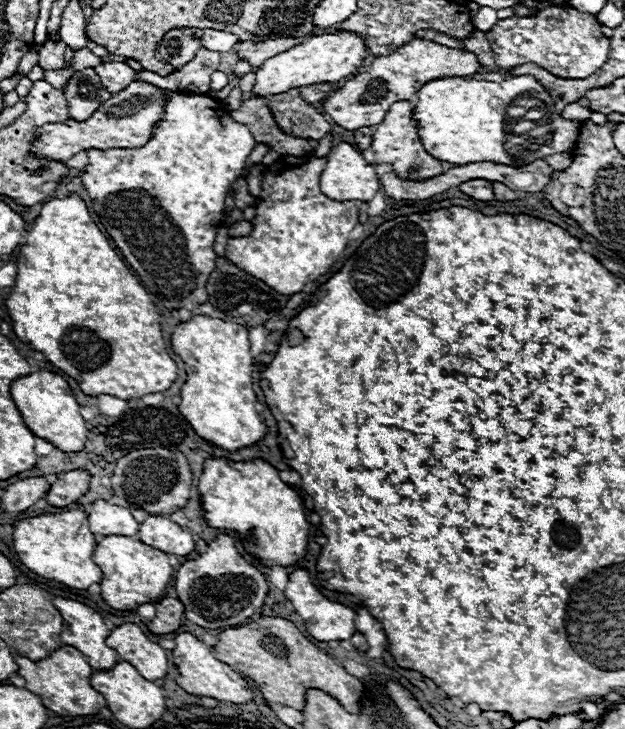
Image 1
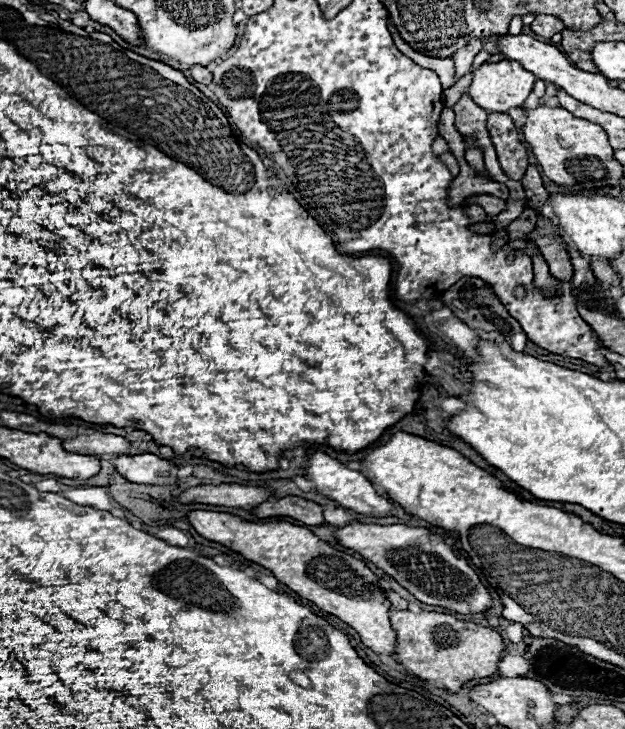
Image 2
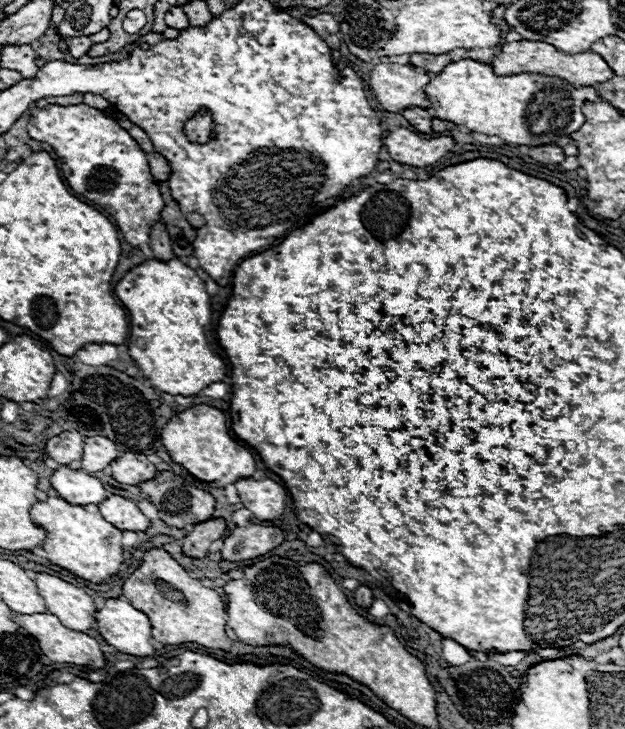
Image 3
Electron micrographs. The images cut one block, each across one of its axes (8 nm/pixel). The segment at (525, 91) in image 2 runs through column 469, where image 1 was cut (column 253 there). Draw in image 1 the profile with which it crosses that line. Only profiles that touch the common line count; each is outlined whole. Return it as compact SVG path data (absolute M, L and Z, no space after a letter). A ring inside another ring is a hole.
M322 32L312 36L310 40L292 46L286 52L276 54L274 58L270 58L268 62L264 62L264 66L256 72L256 86L252 90L252 94L258 96L272 96L272 94L282 94L290 88L300 88L300 86L310 86L310 84L322 84L322 82L340 82L342 78L348 78L352 74L356 74L356 70L362 66L364 58L366 58L366 42L364 36L356 34L356 32Z

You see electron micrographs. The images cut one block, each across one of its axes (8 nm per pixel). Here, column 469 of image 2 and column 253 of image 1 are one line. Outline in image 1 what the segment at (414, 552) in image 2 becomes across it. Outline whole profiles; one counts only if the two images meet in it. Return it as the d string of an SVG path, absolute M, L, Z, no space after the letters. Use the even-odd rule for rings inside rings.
M228 534L216 536L208 542L204 554L196 560L184 562L176 572L174 588L186 608L186 618L202 628L228 628L242 624L252 614L260 612L270 590L266 576L238 552L236 540Z

